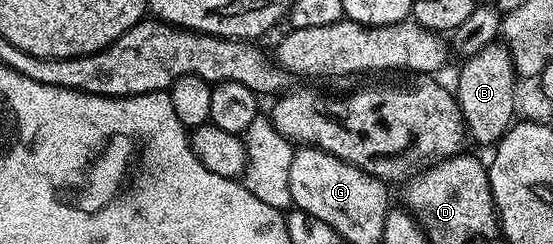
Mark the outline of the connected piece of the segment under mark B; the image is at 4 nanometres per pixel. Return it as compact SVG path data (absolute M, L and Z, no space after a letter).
M496 42L477 50L477 54L462 61L457 99L470 137L479 144L494 146L511 127L515 116L515 80L517 73L511 51L506 44Z

